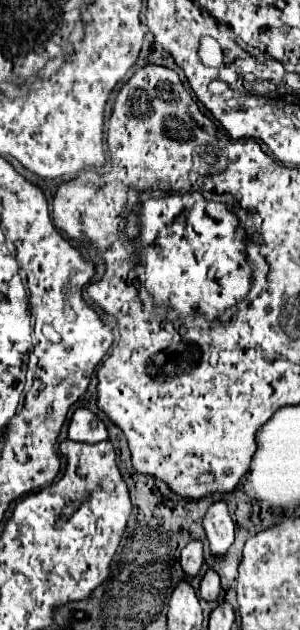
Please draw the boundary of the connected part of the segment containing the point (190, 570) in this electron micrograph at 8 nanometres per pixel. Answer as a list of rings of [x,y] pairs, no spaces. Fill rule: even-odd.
[[[191,540],[181,550],[181,568],[191,578],[191,576],[199,574],[201,564],[203,564],[203,544],[199,540]]]

